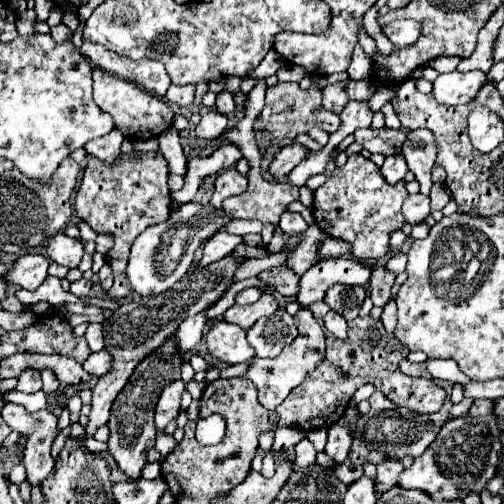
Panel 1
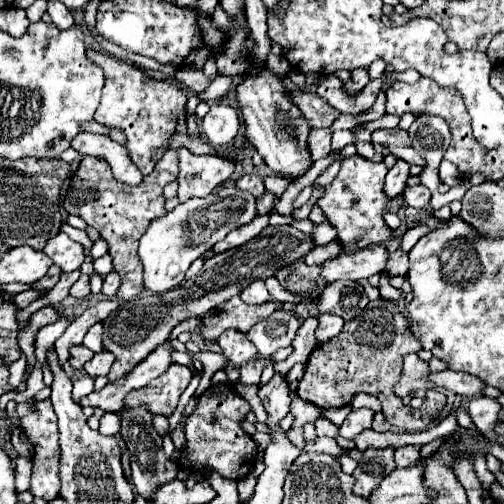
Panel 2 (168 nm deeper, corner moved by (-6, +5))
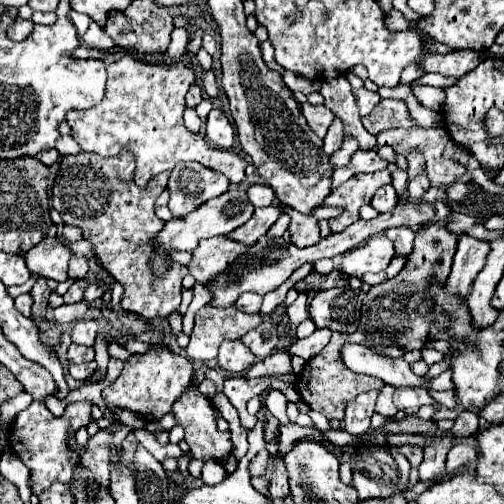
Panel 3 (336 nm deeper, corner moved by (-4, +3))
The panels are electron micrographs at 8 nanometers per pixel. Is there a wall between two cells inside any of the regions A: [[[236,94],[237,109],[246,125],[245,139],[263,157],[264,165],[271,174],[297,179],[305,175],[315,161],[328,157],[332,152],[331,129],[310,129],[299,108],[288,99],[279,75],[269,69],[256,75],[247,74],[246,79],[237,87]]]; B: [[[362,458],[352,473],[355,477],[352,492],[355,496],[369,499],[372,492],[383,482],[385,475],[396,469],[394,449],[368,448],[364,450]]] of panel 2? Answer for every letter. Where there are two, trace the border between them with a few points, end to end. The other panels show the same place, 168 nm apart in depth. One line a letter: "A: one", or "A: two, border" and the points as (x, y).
A: two, border (310, 129), (306, 137), (306, 145), (310, 159), (313, 162)
B: one

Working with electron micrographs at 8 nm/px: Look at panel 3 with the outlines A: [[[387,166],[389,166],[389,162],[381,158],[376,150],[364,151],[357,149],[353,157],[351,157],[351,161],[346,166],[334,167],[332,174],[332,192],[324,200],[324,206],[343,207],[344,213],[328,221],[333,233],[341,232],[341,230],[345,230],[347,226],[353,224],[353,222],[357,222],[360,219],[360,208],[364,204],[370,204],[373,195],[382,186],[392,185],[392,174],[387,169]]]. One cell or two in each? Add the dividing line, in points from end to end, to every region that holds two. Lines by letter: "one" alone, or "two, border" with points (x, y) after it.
A: two, border (386, 169), (357, 173), (332, 189)

